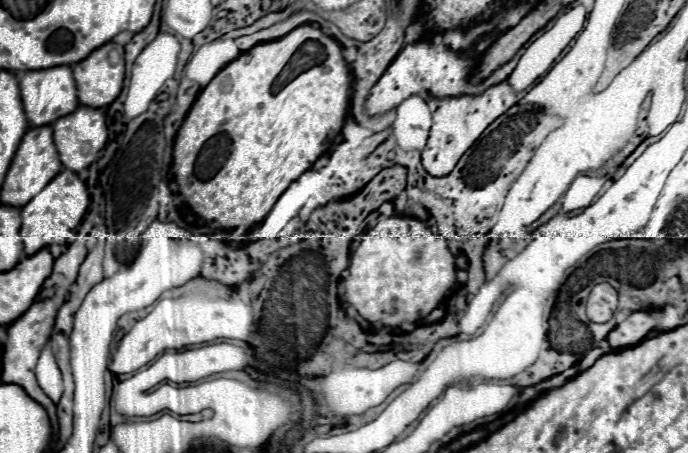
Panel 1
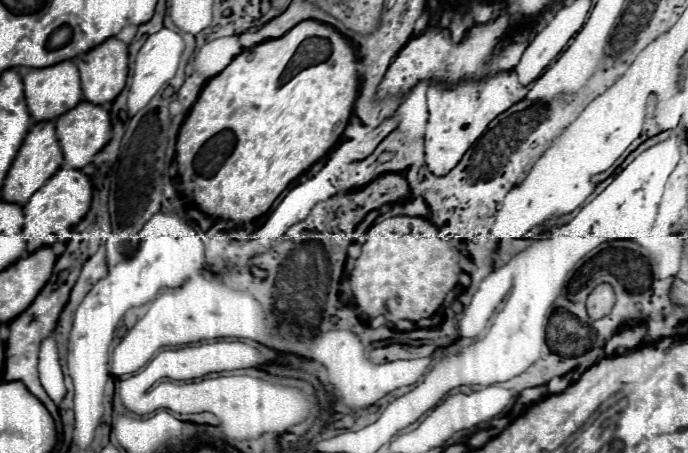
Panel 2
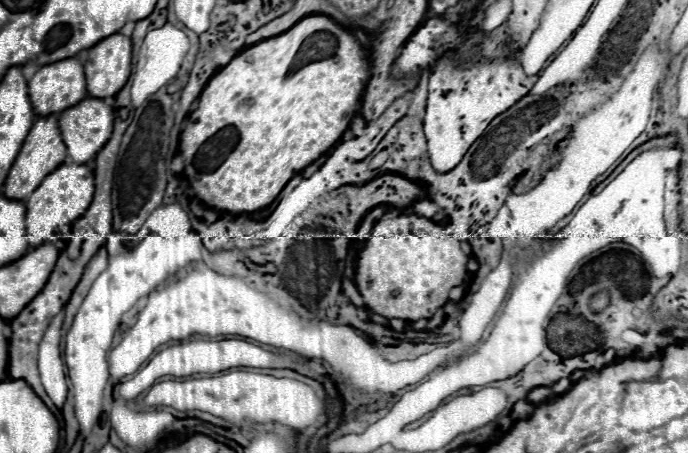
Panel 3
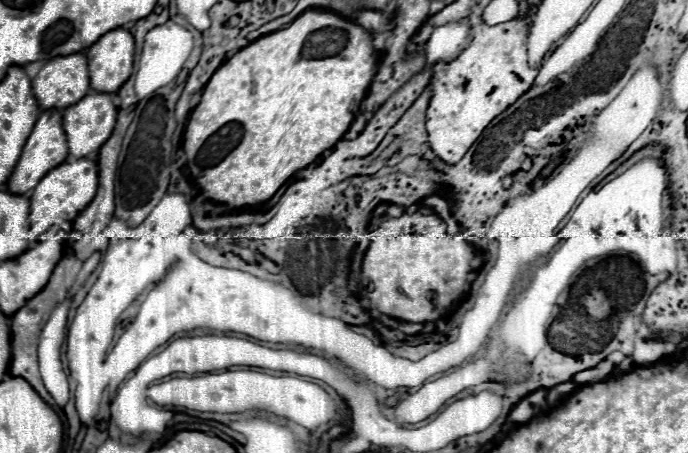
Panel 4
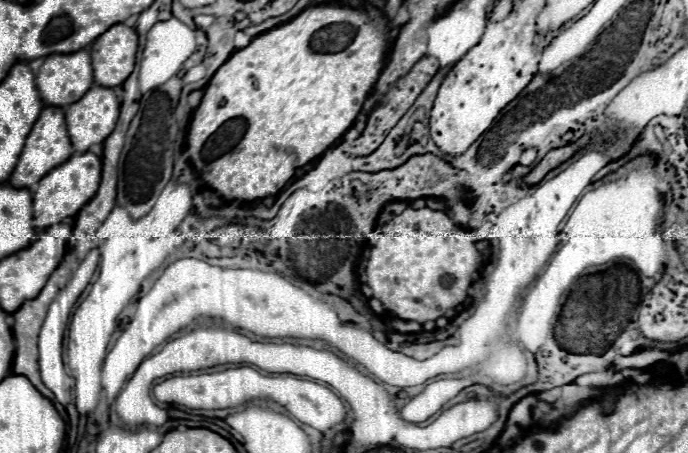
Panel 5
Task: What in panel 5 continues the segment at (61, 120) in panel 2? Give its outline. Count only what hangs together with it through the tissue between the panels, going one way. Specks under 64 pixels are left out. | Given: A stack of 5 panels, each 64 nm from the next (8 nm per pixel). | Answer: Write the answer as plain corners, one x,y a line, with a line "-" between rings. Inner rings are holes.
92,86
78,102
66,110
66,128
74,154
84,154
94,144
102,144
114,130
120,104
112,88

